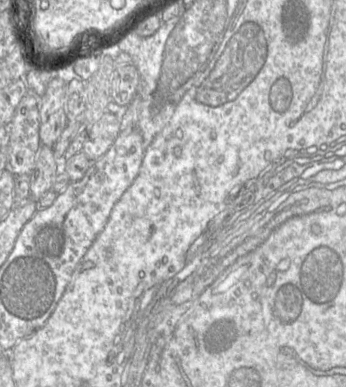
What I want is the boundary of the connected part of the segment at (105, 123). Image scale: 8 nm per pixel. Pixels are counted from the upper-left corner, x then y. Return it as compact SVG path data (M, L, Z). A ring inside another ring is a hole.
M106 111L99 120L89 126L88 138L82 151L91 160L101 158L113 145L121 131L121 116Z

